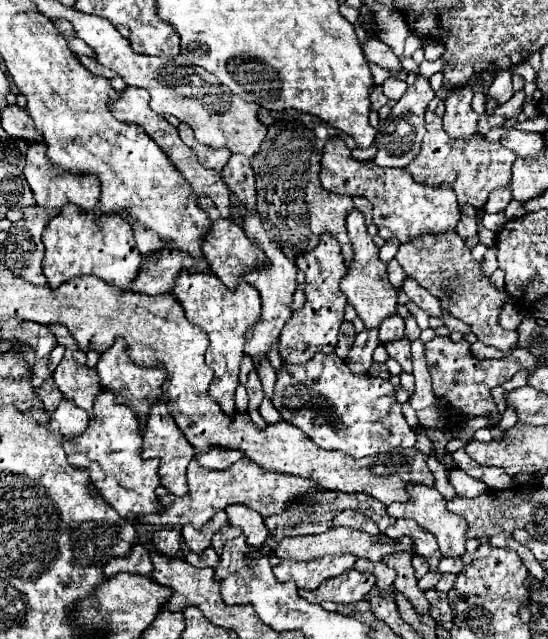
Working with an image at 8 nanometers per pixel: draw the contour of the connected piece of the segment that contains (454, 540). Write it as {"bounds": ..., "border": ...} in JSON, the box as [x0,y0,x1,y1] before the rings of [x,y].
{"bounds":[386,484,466,558],"border":[[[408,484],[408,494],[410,500],[406,504],[390,504],[386,510],[390,516],[394,518],[412,518],[416,520],[424,530],[432,532],[438,540],[440,552],[446,558],[462,558],[466,552],[466,520],[458,514],[452,514],[446,508],[446,500],[444,496],[440,496],[440,492],[436,492],[434,488],[428,486],[416,486],[416,484]]]}

